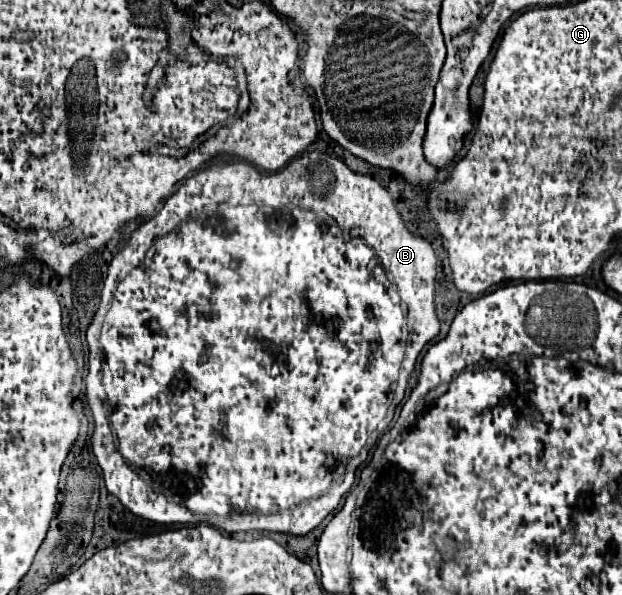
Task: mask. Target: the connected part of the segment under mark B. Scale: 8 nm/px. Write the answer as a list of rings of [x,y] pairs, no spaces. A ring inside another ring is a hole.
[[[305,151],[275,173],[255,171],[255,167],[241,157],[235,157],[235,161],[215,157],[209,167],[183,181],[155,217],[143,221],[131,233],[109,265],[99,309],[87,327],[89,373],[85,377],[85,397],[95,421],[91,449],[103,469],[107,491],[137,517],[165,525],[207,523],[227,533],[269,531],[291,535],[307,535],[319,527],[339,505],[341,497],[351,491],[356,470],[367,460],[383,426],[388,428],[396,407],[404,398],[419,353],[439,335],[439,319],[433,303],[435,265],[437,259],[431,243],[407,229],[391,193],[371,175],[351,171],[335,155]],[[259,189],[279,189],[279,205],[271,205],[267,197],[259,197]]]

